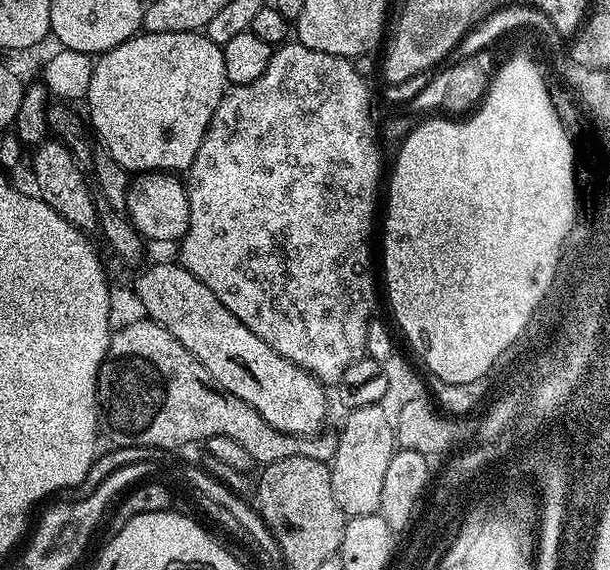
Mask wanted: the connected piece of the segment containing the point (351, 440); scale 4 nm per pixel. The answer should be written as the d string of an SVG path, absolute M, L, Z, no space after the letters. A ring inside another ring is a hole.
M363 405L352 408L345 419L345 428L339 431L337 448L331 460L331 493L347 517L375 515L381 510L383 480L387 465L395 450L395 436L391 415L381 405Z

